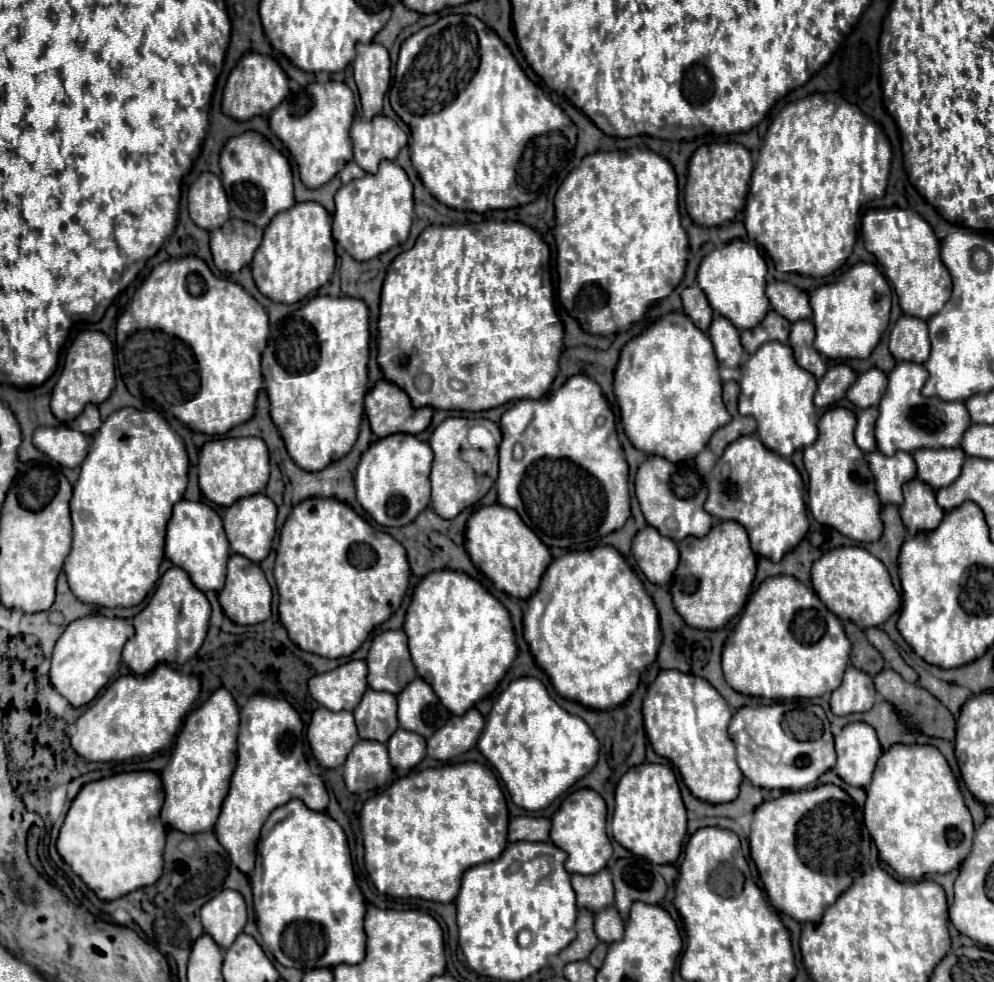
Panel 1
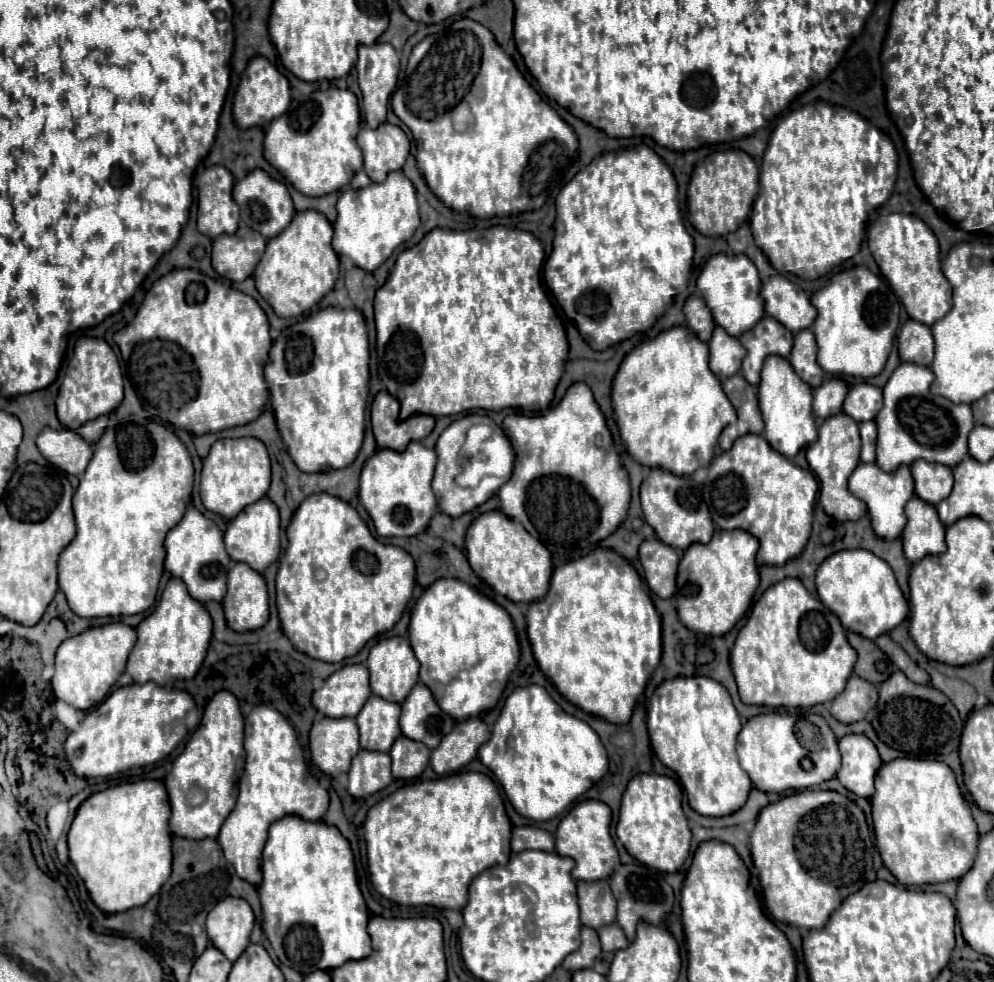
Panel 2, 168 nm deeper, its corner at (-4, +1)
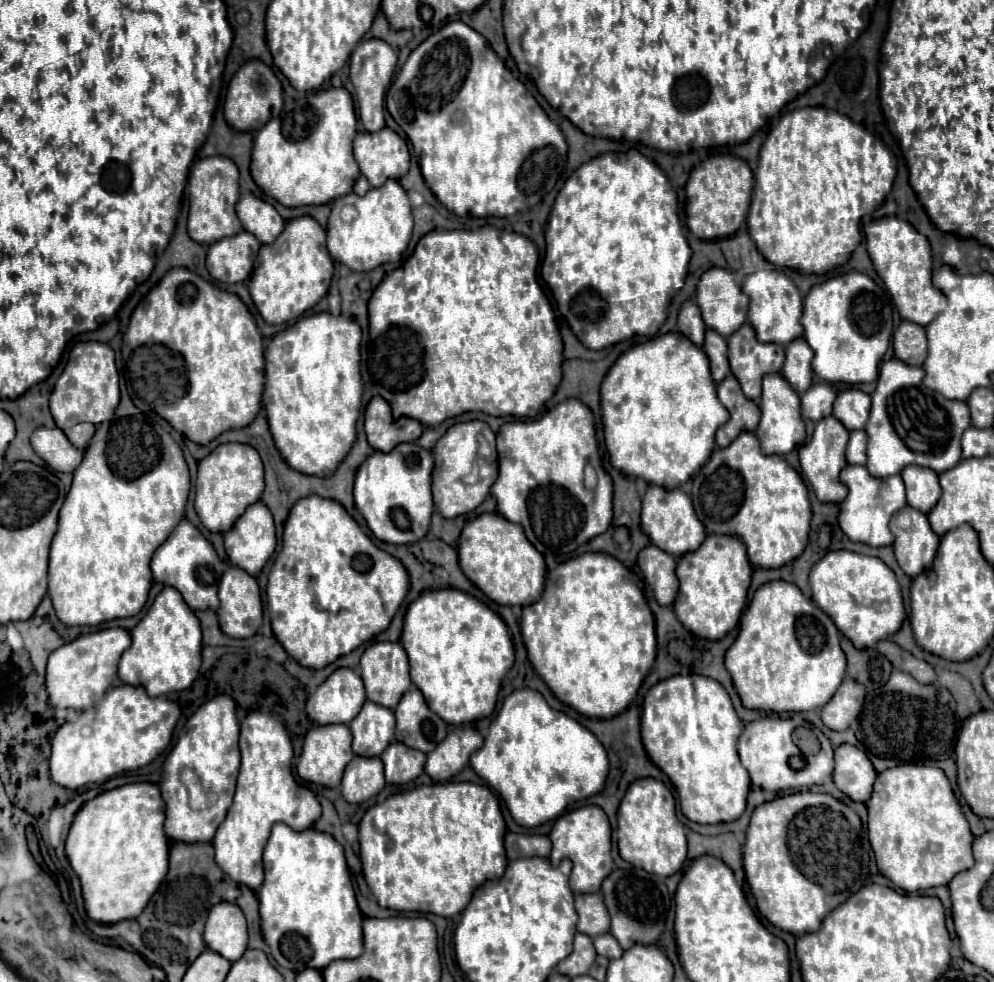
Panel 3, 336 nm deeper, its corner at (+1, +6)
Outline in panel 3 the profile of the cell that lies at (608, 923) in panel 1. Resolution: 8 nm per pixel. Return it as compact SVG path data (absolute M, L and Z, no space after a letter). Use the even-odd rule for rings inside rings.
M611 933L597 935L597 937L593 939L593 945L595 945L595 949L597 949L597 955L603 955L603 957L607 957L607 959L621 957L621 953L623 953L619 941L617 941Z

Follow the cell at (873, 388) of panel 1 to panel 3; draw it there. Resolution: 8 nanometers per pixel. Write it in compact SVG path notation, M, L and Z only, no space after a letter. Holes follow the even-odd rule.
M845 389L837 395L833 405L833 415L849 429L863 429L869 419L871 397L861 389Z

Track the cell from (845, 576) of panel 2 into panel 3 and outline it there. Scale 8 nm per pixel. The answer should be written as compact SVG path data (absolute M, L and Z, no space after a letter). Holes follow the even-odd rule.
M829 551L809 573L813 601L833 617L837 629L859 649L891 637L905 619L905 605L895 573L877 557L853 551Z

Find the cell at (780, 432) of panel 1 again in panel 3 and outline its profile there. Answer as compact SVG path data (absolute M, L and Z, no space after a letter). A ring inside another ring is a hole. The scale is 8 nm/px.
M767 373L763 377L763 393L761 393L759 409L761 409L761 421L759 421L755 435L759 437L765 453L785 455L785 453L793 451L799 443L805 441L807 433L805 433L805 423L801 419L799 393L789 385L789 381L785 381L785 377L781 373Z

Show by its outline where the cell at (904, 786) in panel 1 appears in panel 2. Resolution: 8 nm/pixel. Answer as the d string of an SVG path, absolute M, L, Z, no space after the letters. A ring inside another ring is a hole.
M898 758L894 762L882 764L876 774L876 792L870 798L870 804L878 852L884 860L884 866L896 876L900 884L922 886L958 880L974 864L978 844L976 822L966 806L966 800L960 794L954 772L944 762Z

